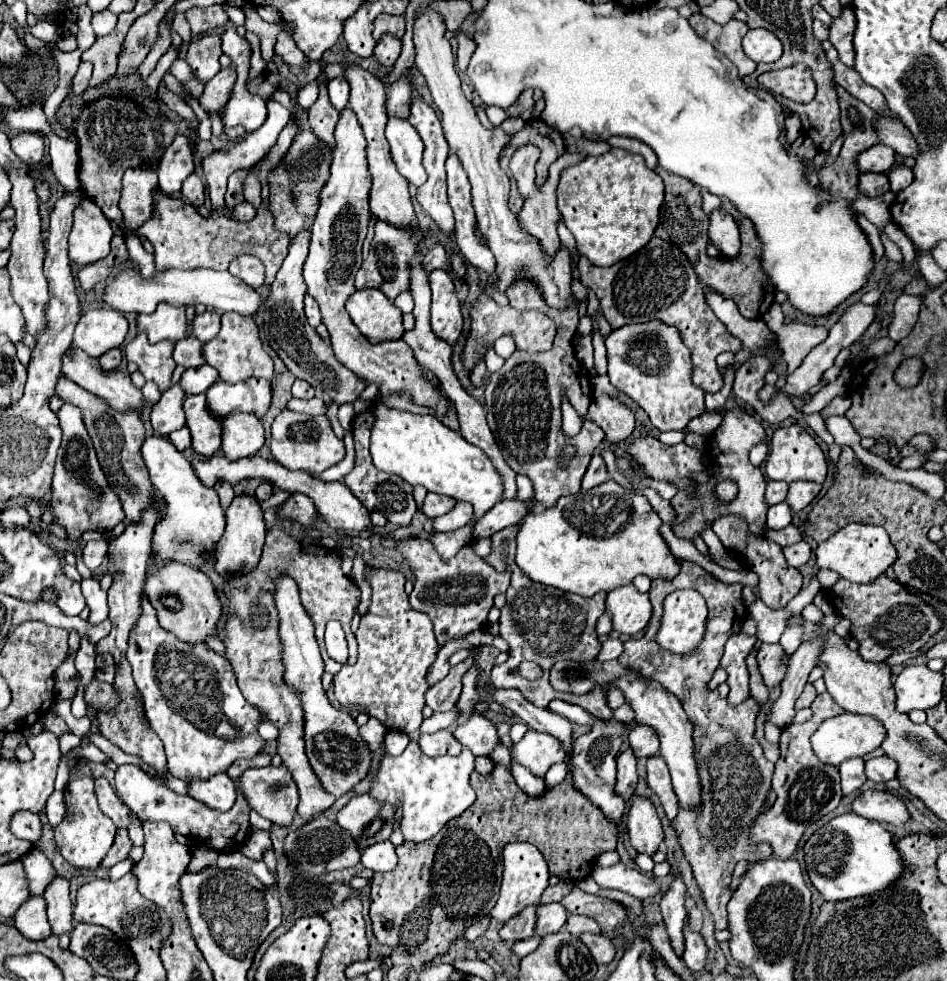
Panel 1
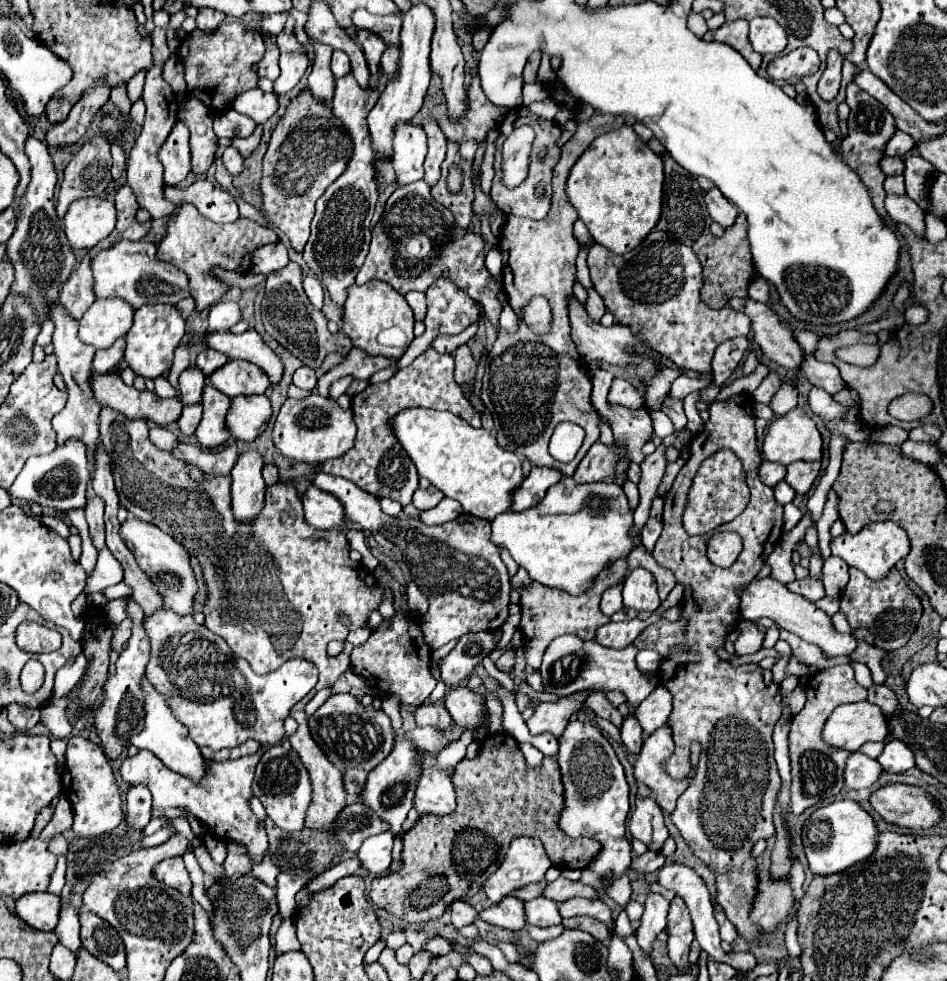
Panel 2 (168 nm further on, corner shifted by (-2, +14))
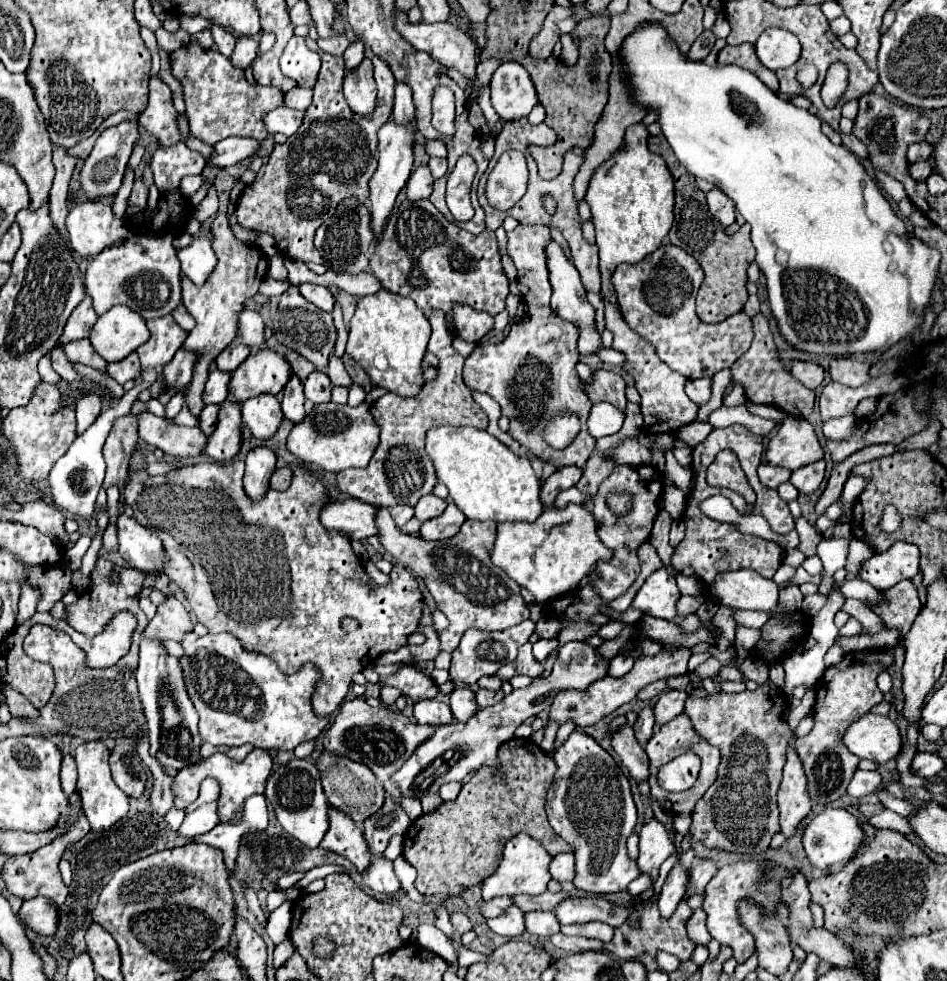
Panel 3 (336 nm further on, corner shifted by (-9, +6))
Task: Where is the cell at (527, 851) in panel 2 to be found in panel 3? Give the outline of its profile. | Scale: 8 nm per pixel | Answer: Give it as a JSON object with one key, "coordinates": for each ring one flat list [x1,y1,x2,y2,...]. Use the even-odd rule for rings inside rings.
{"coordinates":[[526,832,514,836,506,848,504,848,504,858,496,870,496,874,492,874,490,878,484,880,482,884,482,896,488,898,496,898,496,896,516,896,516,894,542,894,548,886,548,882,552,880,550,876,550,866,552,856,544,850,544,846,540,846,540,842,536,842,532,836,528,836]]}

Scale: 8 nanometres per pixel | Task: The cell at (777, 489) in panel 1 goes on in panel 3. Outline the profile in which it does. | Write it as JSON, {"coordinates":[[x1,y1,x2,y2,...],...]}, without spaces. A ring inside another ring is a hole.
{"coordinates":[[762,464,758,468,758,476,760,476,760,482,772,490,776,490,780,484,788,482,790,478,790,470,786,468,778,468,778,466,772,466,772,464]]}

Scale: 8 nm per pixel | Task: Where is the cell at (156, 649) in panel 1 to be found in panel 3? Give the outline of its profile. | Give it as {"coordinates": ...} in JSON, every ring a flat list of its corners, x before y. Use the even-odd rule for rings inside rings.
{"coordinates":[[188,632,180,644,184,648,180,668,184,670,188,696,200,716,198,730,204,742,214,746,252,744,266,750,294,750,298,744,316,738,328,724,328,718,318,718,312,712,312,694,320,680,320,670,310,662,300,666,296,674,282,674,270,658,244,652,240,640,232,634,196,636]]}

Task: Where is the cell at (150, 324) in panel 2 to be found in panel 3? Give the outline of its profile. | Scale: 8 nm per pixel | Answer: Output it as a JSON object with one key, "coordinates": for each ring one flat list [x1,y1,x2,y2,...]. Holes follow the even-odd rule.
{"coordinates":[[172,316,148,320,146,324,148,324,148,330,150,330,150,338,136,352,140,356,142,370,152,368,158,374,158,380,152,384,152,390,154,390,152,396,158,398,160,392,162,392,160,370,164,370,164,366,172,360,174,352,184,344,188,332,182,330]]}

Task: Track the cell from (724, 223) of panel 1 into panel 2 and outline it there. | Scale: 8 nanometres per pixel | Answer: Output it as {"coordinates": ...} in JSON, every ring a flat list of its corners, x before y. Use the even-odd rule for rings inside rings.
{"coordinates":[[711,188,705,194,705,204,709,210,709,216,719,222,723,228,729,228,737,218,737,208,721,194,719,188]]}

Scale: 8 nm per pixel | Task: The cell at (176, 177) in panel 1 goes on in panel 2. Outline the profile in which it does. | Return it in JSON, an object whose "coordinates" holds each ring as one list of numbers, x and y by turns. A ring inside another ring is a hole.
{"coordinates":[[177,122,159,150,159,162,163,164,163,182,167,186,177,186,191,172,191,150,189,150,189,130,183,122]]}

